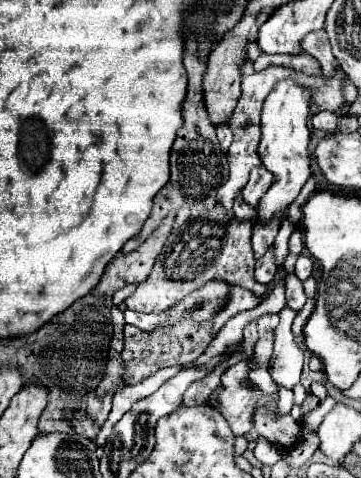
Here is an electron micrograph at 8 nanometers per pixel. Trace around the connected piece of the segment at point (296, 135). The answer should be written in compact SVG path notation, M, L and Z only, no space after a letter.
M282 79L274 85L274 89L264 101L260 115L262 141L258 147L258 155L262 159L262 165L274 175L274 183L258 203L258 217L262 221L272 219L274 213L286 215L286 207L294 201L294 197L310 177L310 159L306 151L310 139L310 93L310 89L304 89L302 85L294 83L294 79Z

